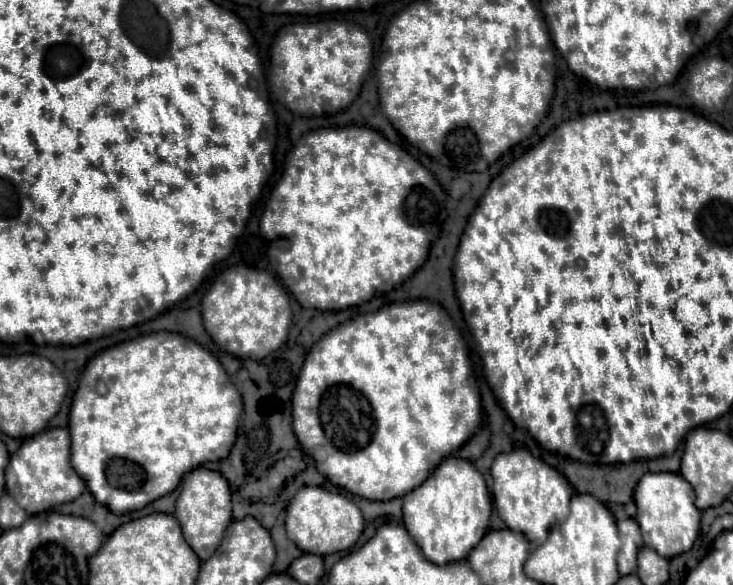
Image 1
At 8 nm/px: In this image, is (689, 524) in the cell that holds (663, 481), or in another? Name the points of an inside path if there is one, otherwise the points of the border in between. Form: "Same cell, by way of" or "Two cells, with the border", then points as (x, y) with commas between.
Same cell, by way of (676, 481), (682, 491), (682, 510)

